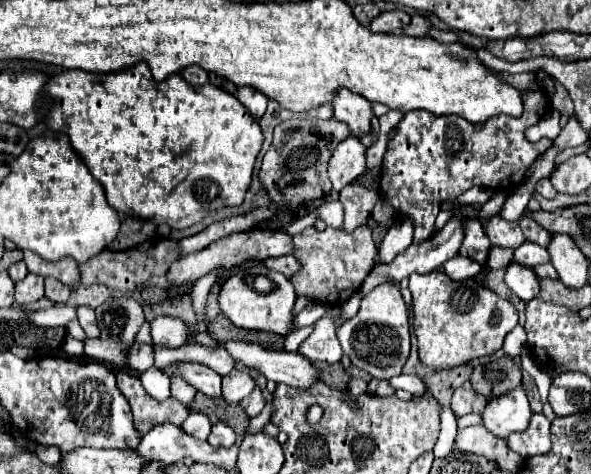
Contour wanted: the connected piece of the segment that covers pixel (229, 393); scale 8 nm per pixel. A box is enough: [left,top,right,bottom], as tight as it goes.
[223,369,255,401]

